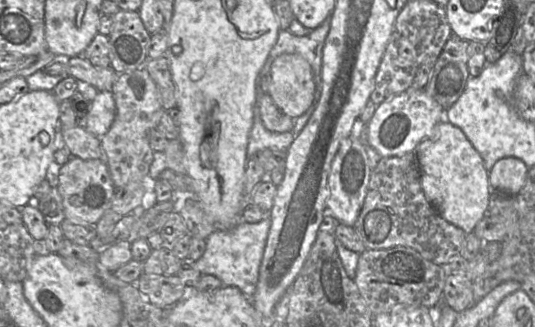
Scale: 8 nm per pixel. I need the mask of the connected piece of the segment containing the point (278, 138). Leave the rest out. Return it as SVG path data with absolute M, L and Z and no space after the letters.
M256 89L256 103L253 108L253 125L247 146L247 161L264 149L287 152L295 138L292 131L276 133L270 132L264 127L259 113L259 97L261 94L262 92L259 90L257 95Z

